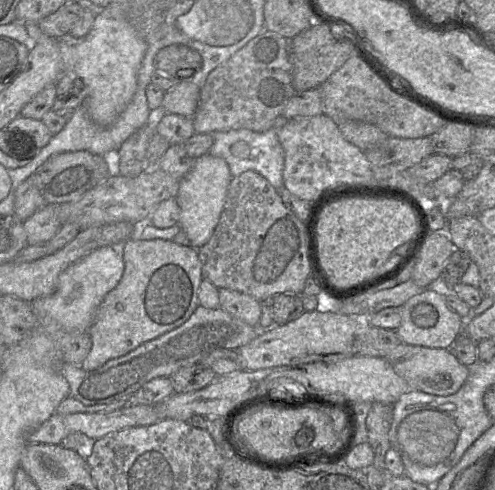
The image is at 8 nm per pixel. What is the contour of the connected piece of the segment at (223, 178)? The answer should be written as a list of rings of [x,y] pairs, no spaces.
[[[210,153],[197,158],[190,171],[180,179],[175,197],[180,208],[178,224],[186,233],[193,248],[198,250],[211,238],[223,210],[231,180],[232,176],[227,162]]]

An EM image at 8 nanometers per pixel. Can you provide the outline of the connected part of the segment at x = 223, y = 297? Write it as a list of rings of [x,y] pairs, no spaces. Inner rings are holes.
[[[225,288],[219,289],[218,294],[223,310],[252,327],[258,326],[261,316],[259,301],[249,295]]]

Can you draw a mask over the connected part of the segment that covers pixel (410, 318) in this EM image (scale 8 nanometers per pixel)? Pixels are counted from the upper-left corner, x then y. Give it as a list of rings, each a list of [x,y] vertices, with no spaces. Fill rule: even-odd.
[[[429,287],[400,306],[401,323],[396,333],[401,342],[428,348],[450,349],[463,332],[465,320],[451,310],[441,287]]]

